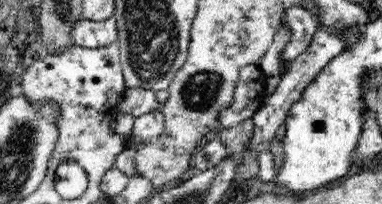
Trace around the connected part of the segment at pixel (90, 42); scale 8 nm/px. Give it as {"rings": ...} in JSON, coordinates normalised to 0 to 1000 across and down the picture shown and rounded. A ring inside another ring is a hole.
{"rings":[[[212,78],[196,118],[188,118],[181,167],[191,216],[223,240],[264,235],[309,196],[309,137],[298,83],[246,103]]]}

